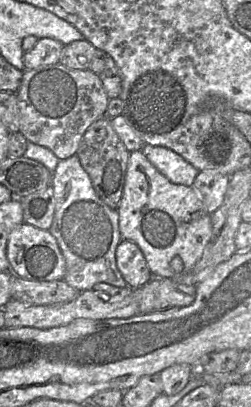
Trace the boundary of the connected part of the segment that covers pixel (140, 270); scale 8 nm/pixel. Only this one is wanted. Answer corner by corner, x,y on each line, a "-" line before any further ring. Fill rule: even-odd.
120,241
116,248
116,265
127,285
133,289
145,285
153,278
142,250
133,241

